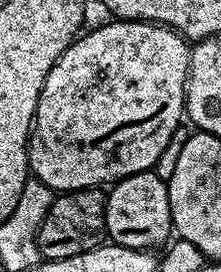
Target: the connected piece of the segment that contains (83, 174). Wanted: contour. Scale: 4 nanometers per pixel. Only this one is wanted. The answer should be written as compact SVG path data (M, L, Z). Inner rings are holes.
M113 19L108 23L110 25L101 25L98 29L91 30L90 33L82 32L66 47L63 55L51 67L51 71L43 83L43 91L39 95L37 115L33 119L33 127L29 135L29 172L58 194L72 193L74 189L105 187L110 183L122 181L124 177L150 172L156 166L153 164L164 155L165 148L168 147L169 140L172 139L181 117L183 121L186 116L185 83L189 80L190 42L186 41L176 29L171 29L167 25L154 25L152 21Z

